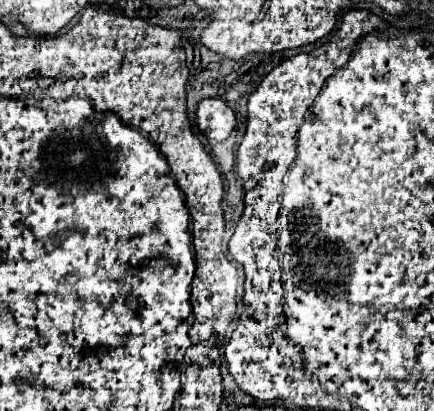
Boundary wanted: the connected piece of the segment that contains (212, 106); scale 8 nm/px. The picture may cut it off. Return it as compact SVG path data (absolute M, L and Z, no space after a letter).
M204 98L196 110L196 126L208 140L226 140L236 126L232 108L220 98Z

